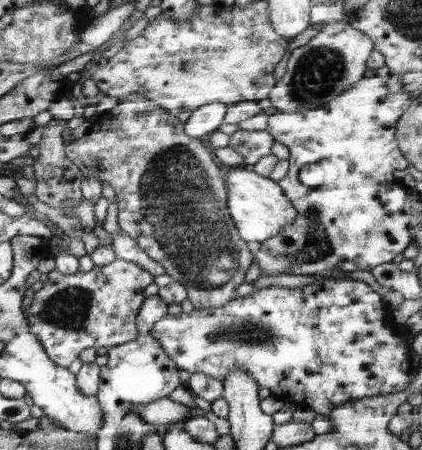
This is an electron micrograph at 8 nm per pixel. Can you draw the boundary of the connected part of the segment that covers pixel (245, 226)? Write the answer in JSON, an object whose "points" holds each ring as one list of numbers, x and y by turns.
{"points":[[227,167,225,175,225,183,229,189,229,214,253,256,261,248,261,242,279,236,286,227,292,225,296,221,298,211,285,195,285,191,270,177,258,175,255,171,246,171,243,167]]}

